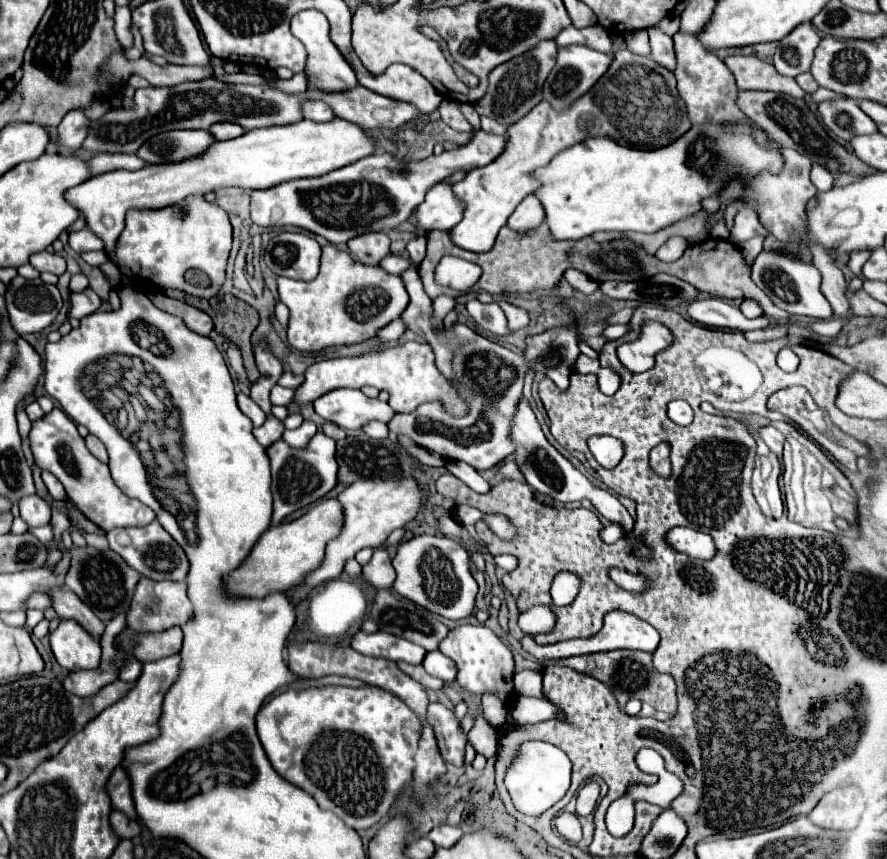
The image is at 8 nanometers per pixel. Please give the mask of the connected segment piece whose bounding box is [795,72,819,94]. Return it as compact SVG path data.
M809 72L799 74L795 80L797 80L797 84L799 84L799 86L801 86L805 92L809 92L809 94L813 94L813 92L819 88L819 84L815 82L815 78L813 78Z

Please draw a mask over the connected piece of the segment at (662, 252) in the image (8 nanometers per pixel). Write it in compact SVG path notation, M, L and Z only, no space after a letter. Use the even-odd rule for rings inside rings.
M675 236L675 238L669 238L669 240L657 250L655 256L657 256L659 260L663 260L663 262L673 262L673 260L677 260L677 258L685 252L685 248L687 248L685 238Z

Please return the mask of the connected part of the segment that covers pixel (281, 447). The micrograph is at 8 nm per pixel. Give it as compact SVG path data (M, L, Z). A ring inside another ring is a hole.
M321 430L311 438L307 448L295 450L287 446L287 442L279 440L267 448L267 456L271 460L271 492L273 492L273 518L271 526L279 526L285 516L293 514L299 508L305 508L327 492L331 492L337 484L337 460L335 460L335 440L325 436Z

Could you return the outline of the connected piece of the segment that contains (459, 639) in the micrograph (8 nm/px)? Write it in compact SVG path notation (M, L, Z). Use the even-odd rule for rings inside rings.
M469 624L469 626L459 626L449 630L447 638L439 644L439 650L449 656L457 668L457 682L463 690L471 692L471 694L495 694L501 702L509 704L511 694L515 692L513 686L513 676L515 676L515 662L513 662L513 654L511 650L501 642L501 638L489 630L487 626L479 626L479 624Z

